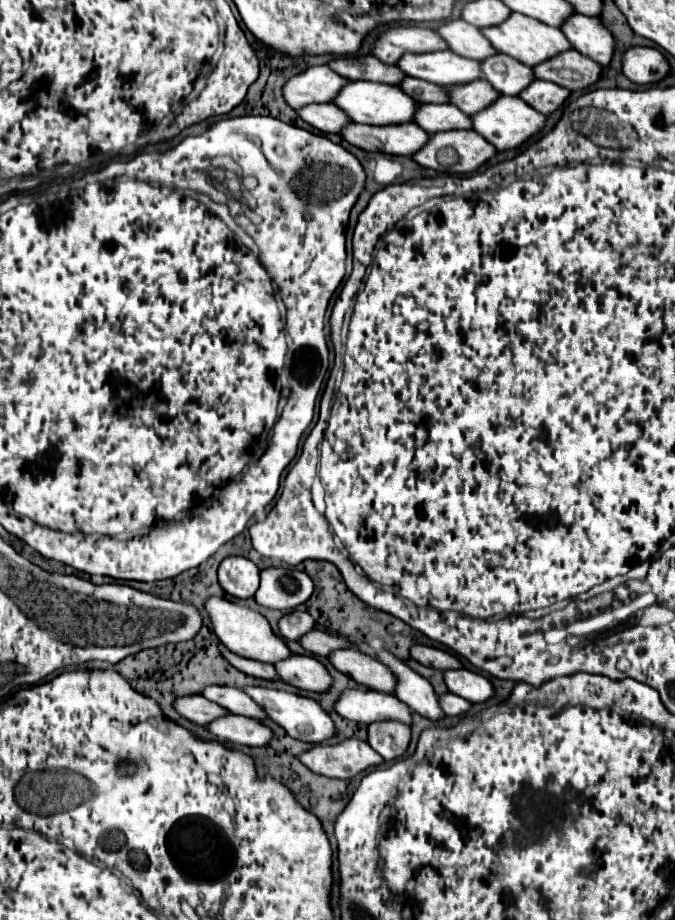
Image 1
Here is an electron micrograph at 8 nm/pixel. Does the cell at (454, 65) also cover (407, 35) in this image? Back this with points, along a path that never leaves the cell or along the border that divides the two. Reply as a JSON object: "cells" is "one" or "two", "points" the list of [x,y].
{"cells":"two","points":[[394,65],[394,63],[397,60],[399,60],[399,58],[404,53],[407,52],[423,53],[436,52],[437,50],[448,49]]}

